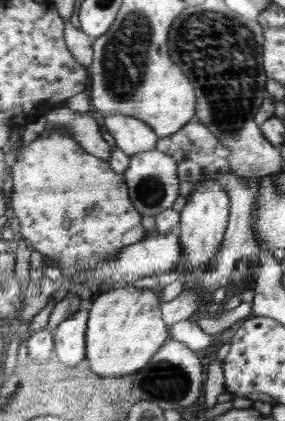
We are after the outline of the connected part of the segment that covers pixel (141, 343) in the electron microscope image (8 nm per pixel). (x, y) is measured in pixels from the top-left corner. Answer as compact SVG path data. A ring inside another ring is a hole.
M127 285L97 293L86 331L86 357L90 370L102 376L127 376L141 371L169 337L159 307L162 307L161 299L154 289Z

